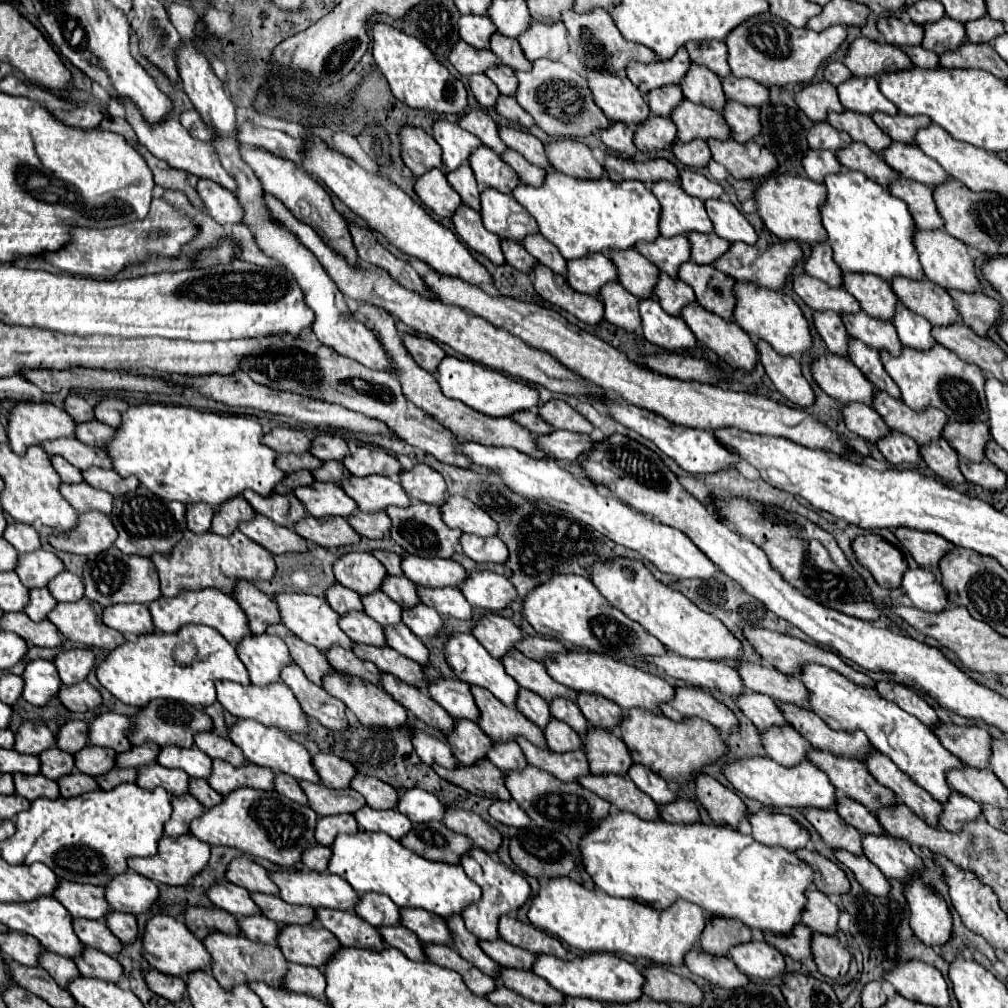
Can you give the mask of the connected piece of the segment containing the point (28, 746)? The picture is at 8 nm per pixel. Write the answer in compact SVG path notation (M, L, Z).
M27 721L17 731L15 751L19 751L19 753L41 755L43 751L47 751L55 745L57 745L57 737L47 725L33 725L33 723Z

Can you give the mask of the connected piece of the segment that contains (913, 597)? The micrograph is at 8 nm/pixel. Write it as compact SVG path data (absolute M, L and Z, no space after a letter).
M907 569L901 579L901 589L907 599L921 611L941 611L941 607L949 605L943 587L927 569Z

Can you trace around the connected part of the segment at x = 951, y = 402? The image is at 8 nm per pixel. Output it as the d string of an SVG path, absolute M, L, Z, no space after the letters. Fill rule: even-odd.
M943 345L933 347L933 351L913 351L905 347L899 357L881 353L881 361L891 379L899 385L903 403L915 411L925 411L927 407L937 407L949 415L949 421L959 423L981 423L989 419L987 399L985 399L985 375L977 365L961 361L953 351Z

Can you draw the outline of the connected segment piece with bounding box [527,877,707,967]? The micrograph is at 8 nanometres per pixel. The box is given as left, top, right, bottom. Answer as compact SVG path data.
M567 877L553 879L553 881L549 881L547 887L541 887L539 895L533 897L533 901L531 901L527 917L537 929L547 931L553 937L561 939L563 943L567 943L575 949L581 949L585 953L615 953L615 955L621 953L621 955L631 955L631 957L643 957L657 965L663 965L663 967L683 965L685 955L697 945L697 941L701 939L701 933L707 925L705 913L701 911L701 907L697 907L693 903L681 901L681 903L675 903L669 911L657 911L653 907L645 907L631 899L617 899L617 897L609 897L603 891L589 891L581 883L571 881Z

